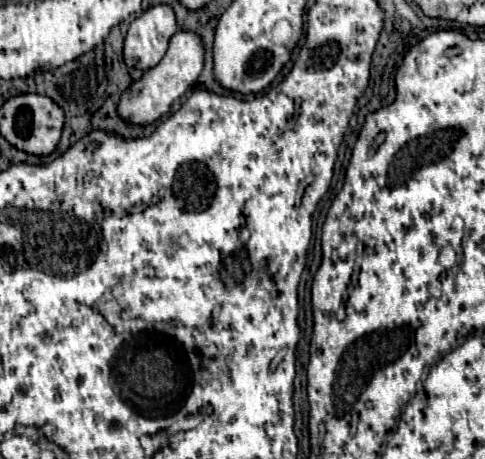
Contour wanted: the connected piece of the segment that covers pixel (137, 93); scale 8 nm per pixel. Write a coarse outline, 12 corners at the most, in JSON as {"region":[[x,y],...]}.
{"region":[[176,32],[158,66],[120,96],[118,116],[148,126],[204,66],[200,38]]}

